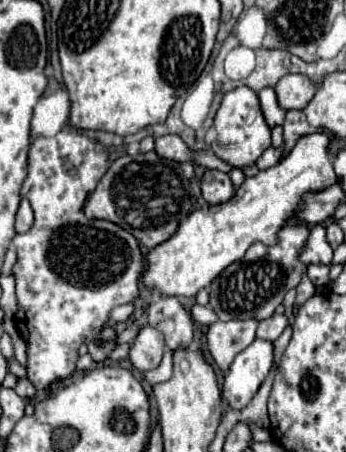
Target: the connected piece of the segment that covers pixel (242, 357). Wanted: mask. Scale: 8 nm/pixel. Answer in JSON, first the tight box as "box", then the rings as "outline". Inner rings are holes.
{"box":[222,340,272,410],"outline":[[[254,340],[236,356],[222,384],[222,396],[232,410],[242,410],[254,398],[272,368],[272,356],[272,342],[266,340]]]}

